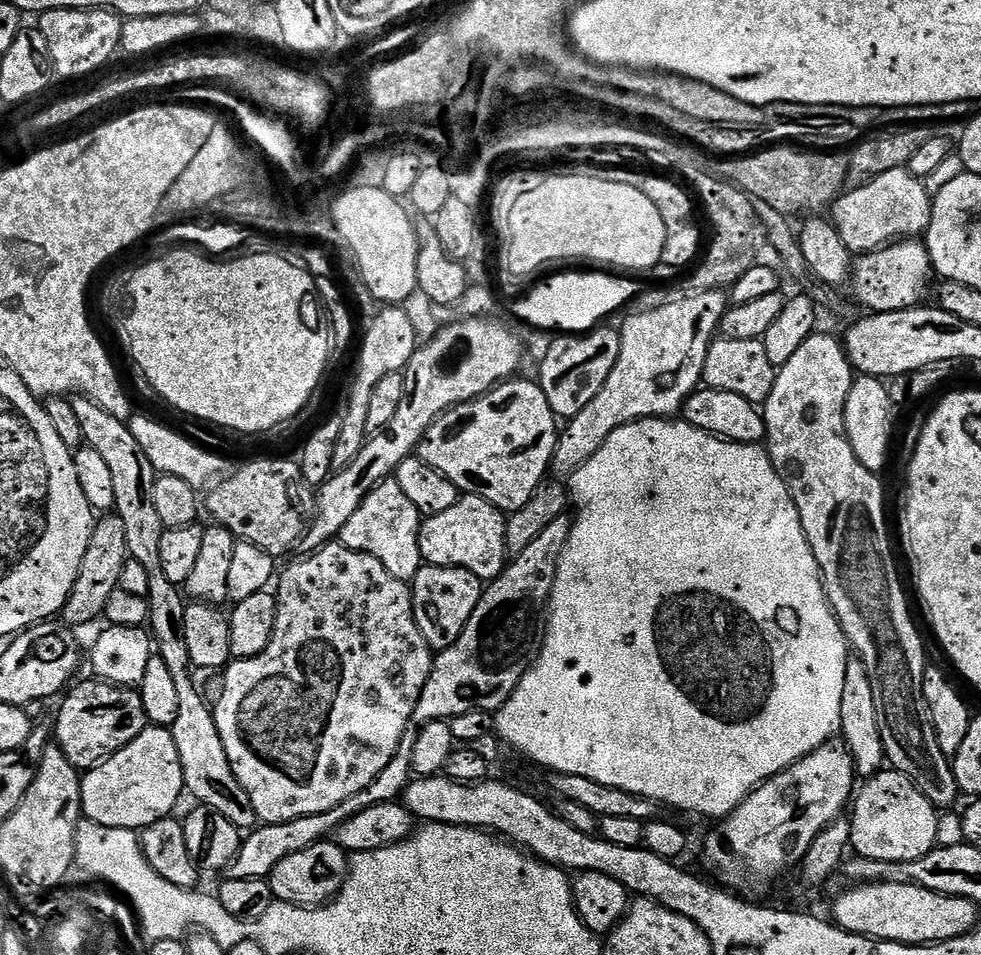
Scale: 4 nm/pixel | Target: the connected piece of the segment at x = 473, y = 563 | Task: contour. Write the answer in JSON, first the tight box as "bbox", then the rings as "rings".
{"bbox":[420,495,509,582],"rings":[[[461,495],[460,500],[443,514],[427,517],[420,525],[420,559],[424,564],[433,564],[443,568],[465,568],[470,570],[481,582],[497,580],[509,563],[506,546],[506,516],[481,496]]]}

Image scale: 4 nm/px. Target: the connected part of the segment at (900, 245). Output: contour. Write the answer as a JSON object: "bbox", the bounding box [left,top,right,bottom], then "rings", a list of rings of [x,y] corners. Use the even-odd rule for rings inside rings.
{"bbox":[850,239,934,313],"rings":[[[899,239],[855,257],[850,273],[850,289],[856,295],[855,303],[868,308],[869,313],[897,312],[923,305],[933,291],[934,269],[923,239]]]}

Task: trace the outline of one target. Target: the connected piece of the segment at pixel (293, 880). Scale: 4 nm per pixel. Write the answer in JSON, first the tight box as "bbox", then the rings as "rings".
{"bbox":[266,838,349,908],"rings":[[[325,838],[318,844],[306,846],[306,850],[298,850],[296,854],[282,858],[282,862],[278,862],[278,866],[274,866],[274,870],[266,879],[273,897],[281,904],[295,904],[302,908],[323,906],[329,900],[335,900],[340,895],[344,883],[348,881],[349,859],[349,853],[345,852],[343,848],[339,848],[331,839]]]}

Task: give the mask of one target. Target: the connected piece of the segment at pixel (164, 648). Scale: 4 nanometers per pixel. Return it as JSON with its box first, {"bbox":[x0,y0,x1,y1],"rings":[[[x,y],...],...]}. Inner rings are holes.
{"bbox":[71,396,258,829],"rings":[[[72,396],[71,402],[78,423],[82,425],[84,444],[98,450],[99,456],[106,461],[106,467],[110,470],[114,482],[114,512],[122,518],[122,527],[126,529],[129,557],[142,565],[150,578],[150,590],[146,597],[146,624],[150,629],[155,651],[166,662],[166,666],[170,666],[170,674],[174,674],[174,686],[178,686],[178,718],[174,718],[171,730],[174,746],[178,746],[178,758],[182,762],[187,795],[192,795],[203,807],[218,810],[218,814],[230,818],[236,828],[255,829],[258,821],[254,806],[250,806],[250,794],[246,794],[238,778],[234,778],[230,758],[226,758],[226,746],[222,746],[222,738],[218,734],[213,709],[202,692],[200,697],[200,692],[192,681],[194,669],[190,650],[186,650],[188,604],[178,585],[170,582],[170,578],[166,578],[162,570],[161,547],[165,526],[158,509],[154,507],[154,482],[158,475],[156,468],[150,458],[142,454],[138,438],[134,438],[125,421],[114,418],[114,414],[102,410],[98,402],[85,396]]]}

